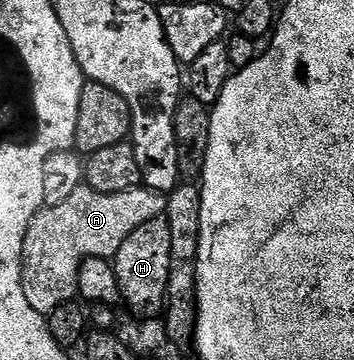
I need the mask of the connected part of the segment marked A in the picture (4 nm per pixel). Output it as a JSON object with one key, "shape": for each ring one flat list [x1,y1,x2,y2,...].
{"shape":[[81,187,74,195,62,199,62,203,41,209,26,231,24,244,24,290,30,307,47,315,54,307,73,300,77,296,78,271,84,260,87,257,112,259,142,223,164,217,166,206,167,196,152,189,137,187,118,191,118,195,106,195]]}

